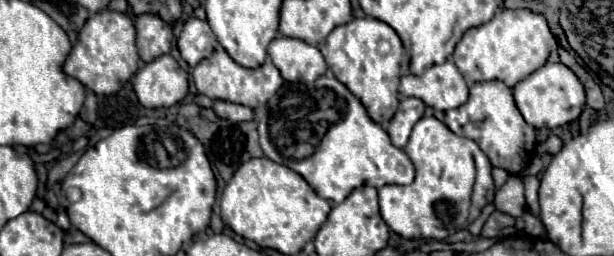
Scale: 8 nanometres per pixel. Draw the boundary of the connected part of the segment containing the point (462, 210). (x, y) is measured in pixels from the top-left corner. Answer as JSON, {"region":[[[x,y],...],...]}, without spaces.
{"region":[[[424,116],[424,118],[420,118],[420,122],[416,122],[404,152],[410,156],[410,160],[416,166],[416,180],[408,186],[384,186],[378,190],[380,214],[382,214],[384,222],[388,224],[388,228],[392,232],[396,232],[398,236],[402,236],[406,240],[420,240],[420,238],[444,240],[444,238],[452,236],[454,232],[466,228],[468,216],[470,216],[470,220],[476,220],[480,216],[482,208],[494,200],[496,188],[494,188],[492,174],[490,174],[492,166],[488,162],[488,156],[476,146],[473,140],[456,136],[454,132],[448,130],[446,124],[436,120],[434,116]]]}

